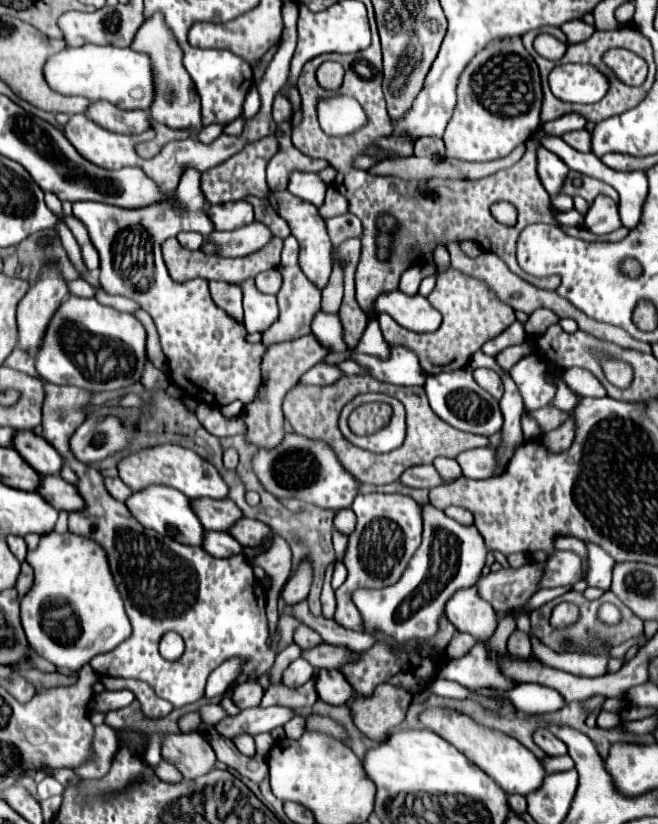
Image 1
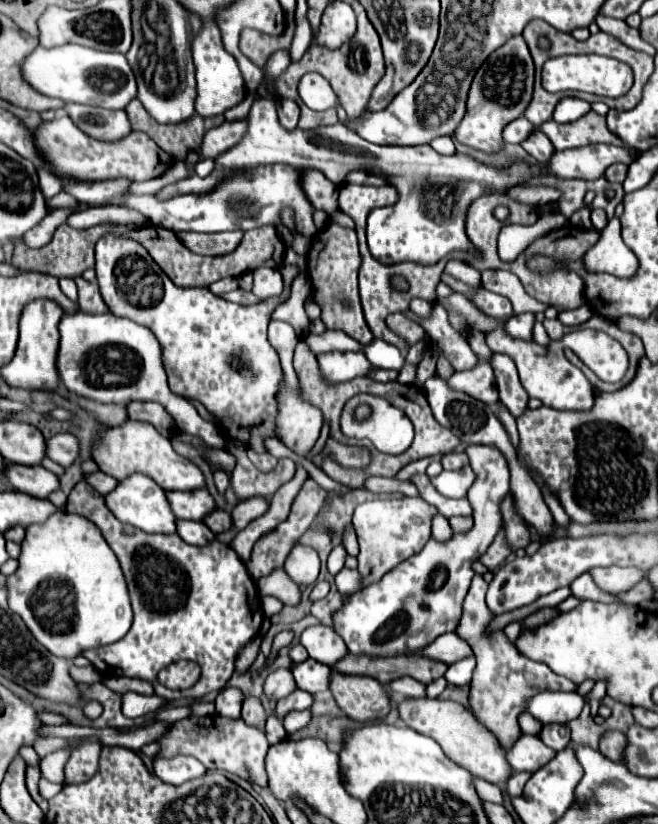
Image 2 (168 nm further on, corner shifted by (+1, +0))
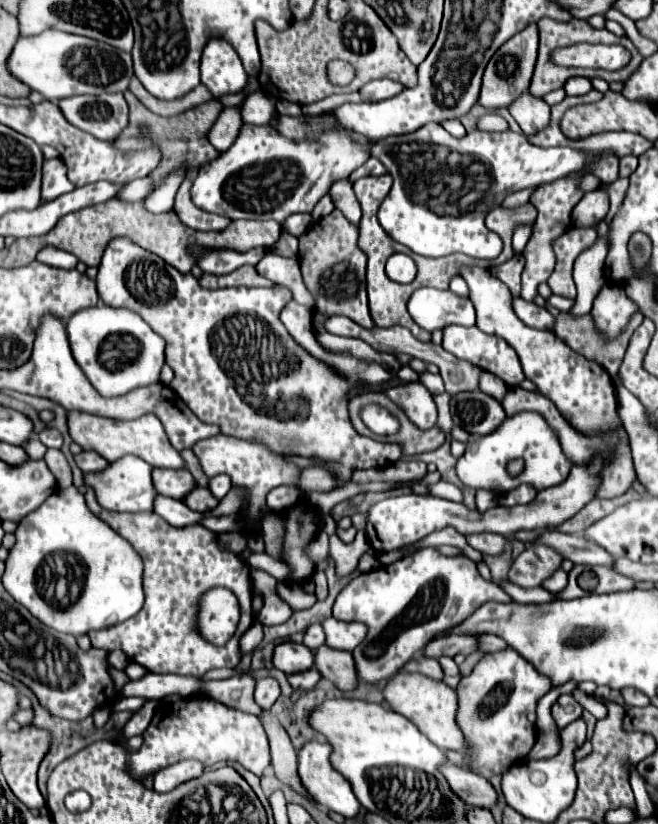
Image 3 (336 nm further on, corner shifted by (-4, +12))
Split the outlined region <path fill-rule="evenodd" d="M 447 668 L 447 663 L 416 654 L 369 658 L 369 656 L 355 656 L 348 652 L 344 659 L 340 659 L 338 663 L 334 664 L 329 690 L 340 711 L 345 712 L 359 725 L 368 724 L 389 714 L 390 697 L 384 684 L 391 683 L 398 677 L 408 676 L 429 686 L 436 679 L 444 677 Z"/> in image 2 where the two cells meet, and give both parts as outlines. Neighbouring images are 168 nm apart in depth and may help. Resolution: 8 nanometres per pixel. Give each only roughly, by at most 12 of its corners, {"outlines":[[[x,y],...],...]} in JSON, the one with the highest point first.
{"outlines":[[[348,652],[338,674],[383,685],[408,676],[429,686],[447,663],[416,654],[369,658]],[[333,671],[329,690],[359,725],[389,714],[387,690],[373,677]]]}

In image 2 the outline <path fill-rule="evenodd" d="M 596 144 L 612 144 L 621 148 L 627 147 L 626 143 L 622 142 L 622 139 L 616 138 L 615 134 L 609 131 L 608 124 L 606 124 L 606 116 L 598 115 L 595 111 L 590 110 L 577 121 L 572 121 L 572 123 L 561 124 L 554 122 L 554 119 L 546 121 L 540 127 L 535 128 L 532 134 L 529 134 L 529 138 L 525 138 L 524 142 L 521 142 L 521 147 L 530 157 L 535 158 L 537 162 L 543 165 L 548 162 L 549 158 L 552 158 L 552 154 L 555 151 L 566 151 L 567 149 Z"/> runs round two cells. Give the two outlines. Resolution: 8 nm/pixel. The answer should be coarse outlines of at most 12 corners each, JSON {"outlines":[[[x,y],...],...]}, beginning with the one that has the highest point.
{"outlines":[[[590,110],[572,123],[540,126],[556,151],[596,144],[626,148]],[[540,127],[521,147],[541,165],[556,151]]]}

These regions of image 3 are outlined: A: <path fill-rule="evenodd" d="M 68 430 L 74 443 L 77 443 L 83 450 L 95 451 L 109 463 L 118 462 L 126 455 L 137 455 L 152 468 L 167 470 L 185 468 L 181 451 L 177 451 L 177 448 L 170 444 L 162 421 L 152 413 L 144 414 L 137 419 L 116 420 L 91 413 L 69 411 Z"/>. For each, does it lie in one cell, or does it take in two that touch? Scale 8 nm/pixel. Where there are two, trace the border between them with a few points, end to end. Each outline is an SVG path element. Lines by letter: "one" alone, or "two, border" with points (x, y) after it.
A: one

